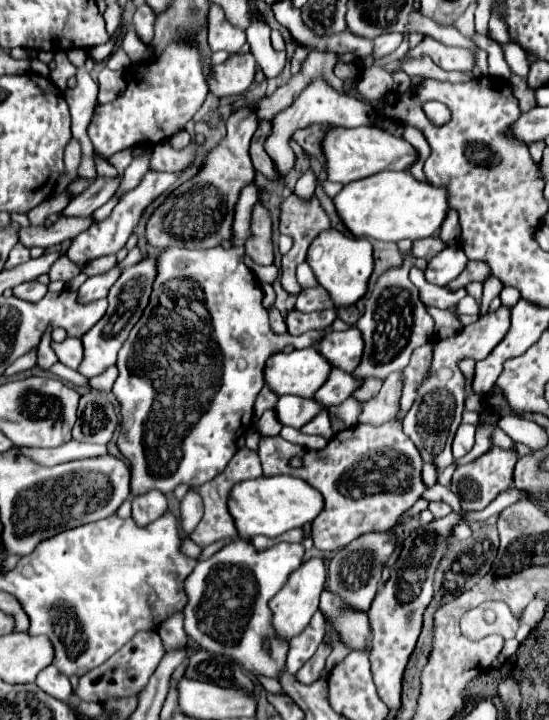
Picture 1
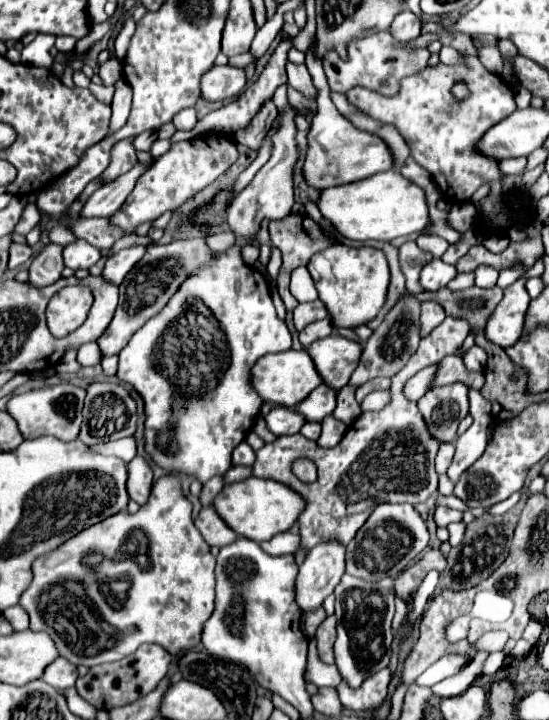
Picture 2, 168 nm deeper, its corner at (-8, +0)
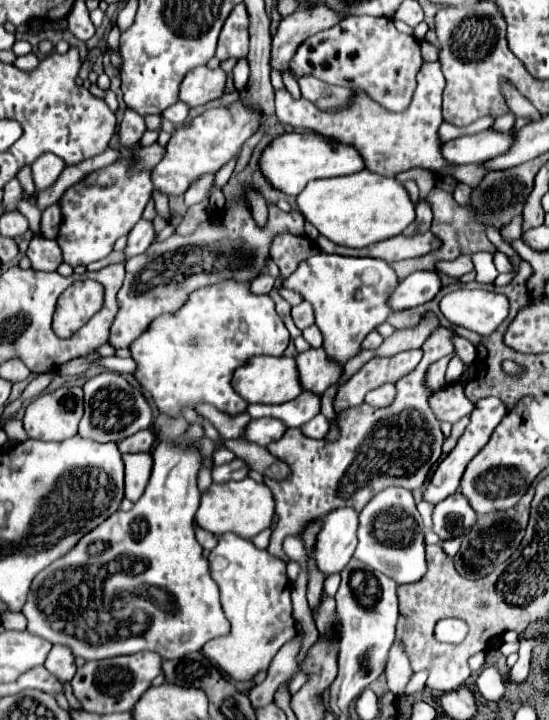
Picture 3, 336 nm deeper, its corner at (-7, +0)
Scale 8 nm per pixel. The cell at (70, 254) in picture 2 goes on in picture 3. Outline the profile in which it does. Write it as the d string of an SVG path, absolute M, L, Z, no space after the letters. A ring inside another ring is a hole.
M131 156L117 160L111 166L91 172L61 196L65 222L61 224L57 242L63 252L63 262L69 266L87 266L89 262L105 258L113 250L115 240L127 236L141 220L143 208L151 198L149 190L153 190L153 184L149 182L151 172L129 174L131 166Z

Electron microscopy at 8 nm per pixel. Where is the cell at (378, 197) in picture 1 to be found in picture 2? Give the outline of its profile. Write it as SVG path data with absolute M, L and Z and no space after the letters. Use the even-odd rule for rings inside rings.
M394 170L374 174L362 182L350 182L320 190L318 210L338 230L340 236L354 242L392 242L394 238L422 232L430 220L424 190Z

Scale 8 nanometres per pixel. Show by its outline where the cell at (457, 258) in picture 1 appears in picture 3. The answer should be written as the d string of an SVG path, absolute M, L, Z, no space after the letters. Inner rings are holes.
M417 270L399 282L393 298L389 298L391 310L405 310L425 304L435 298L441 288L441 278L435 270Z

